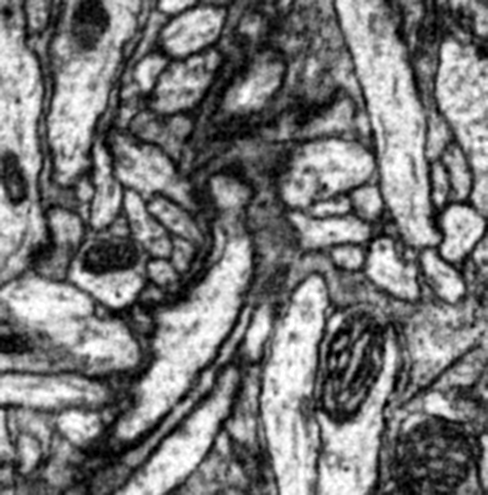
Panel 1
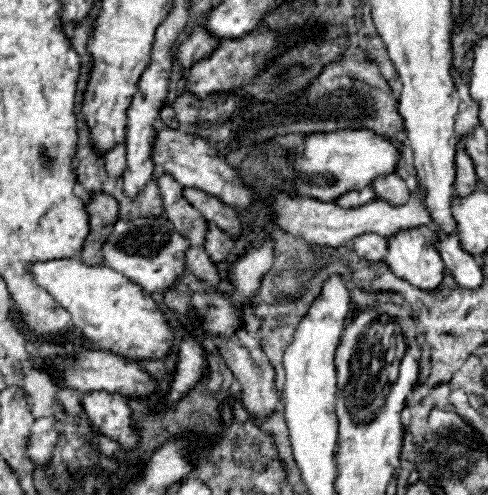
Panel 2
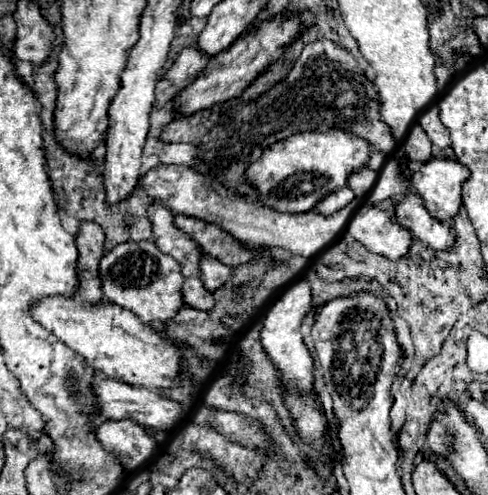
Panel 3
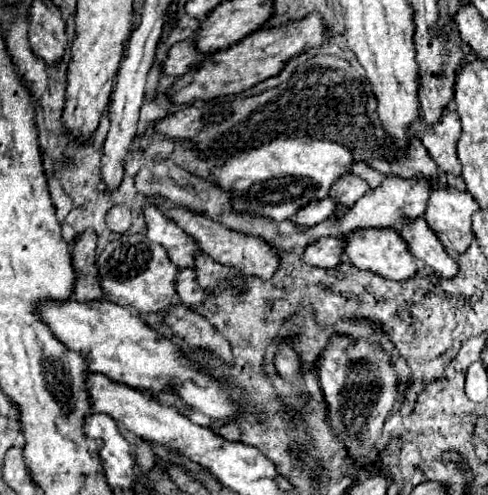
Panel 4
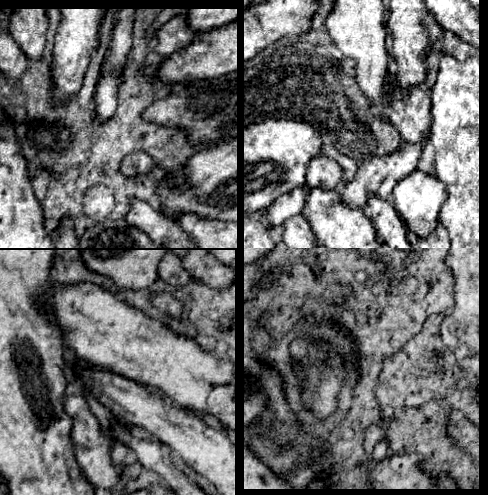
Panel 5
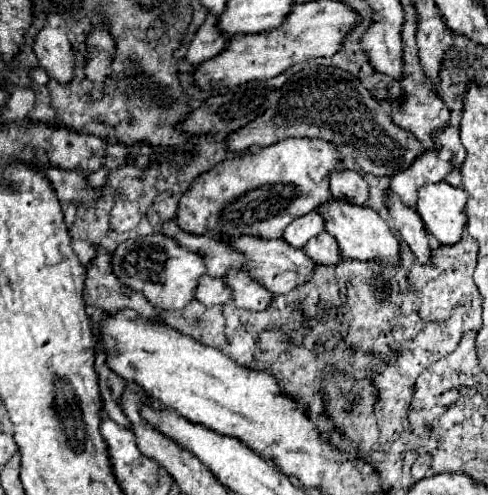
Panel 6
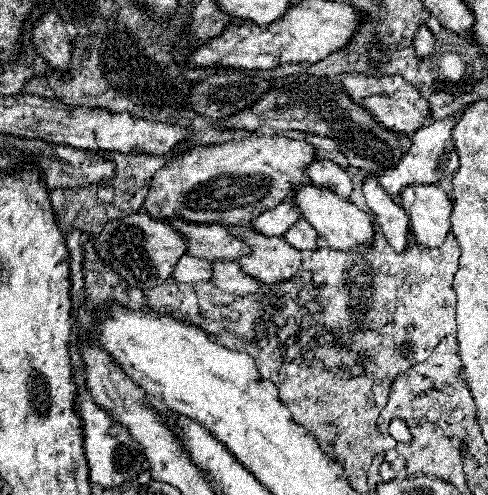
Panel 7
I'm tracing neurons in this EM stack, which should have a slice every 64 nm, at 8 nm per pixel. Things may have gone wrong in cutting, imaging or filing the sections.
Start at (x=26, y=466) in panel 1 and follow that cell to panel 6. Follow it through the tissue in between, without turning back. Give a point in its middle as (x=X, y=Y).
(x=10, y=479)

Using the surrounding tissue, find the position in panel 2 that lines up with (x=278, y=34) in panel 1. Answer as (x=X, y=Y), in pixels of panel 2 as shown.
(x=314, y=23)

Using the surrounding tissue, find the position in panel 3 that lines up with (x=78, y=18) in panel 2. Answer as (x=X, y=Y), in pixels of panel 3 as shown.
(x=32, y=51)

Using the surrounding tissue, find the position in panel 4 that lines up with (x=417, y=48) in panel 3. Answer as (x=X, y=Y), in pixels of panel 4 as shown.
(x=406, y=47)

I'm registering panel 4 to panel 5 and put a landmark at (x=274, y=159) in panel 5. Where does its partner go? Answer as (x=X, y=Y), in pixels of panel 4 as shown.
(x=295, y=175)

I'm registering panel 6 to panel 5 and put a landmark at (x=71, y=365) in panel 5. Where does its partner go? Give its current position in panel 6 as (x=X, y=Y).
(x=101, y=386)

